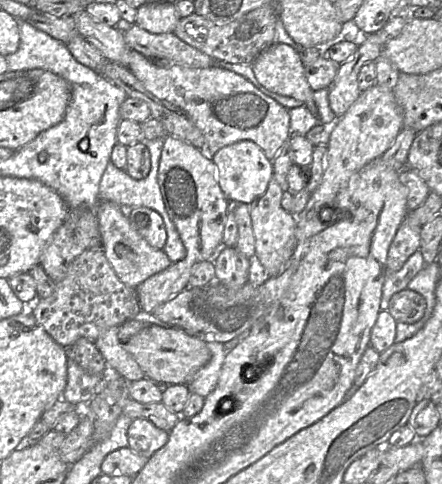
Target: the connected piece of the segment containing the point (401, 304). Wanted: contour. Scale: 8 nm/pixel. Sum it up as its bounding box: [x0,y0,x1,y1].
[383,288,426,323]

